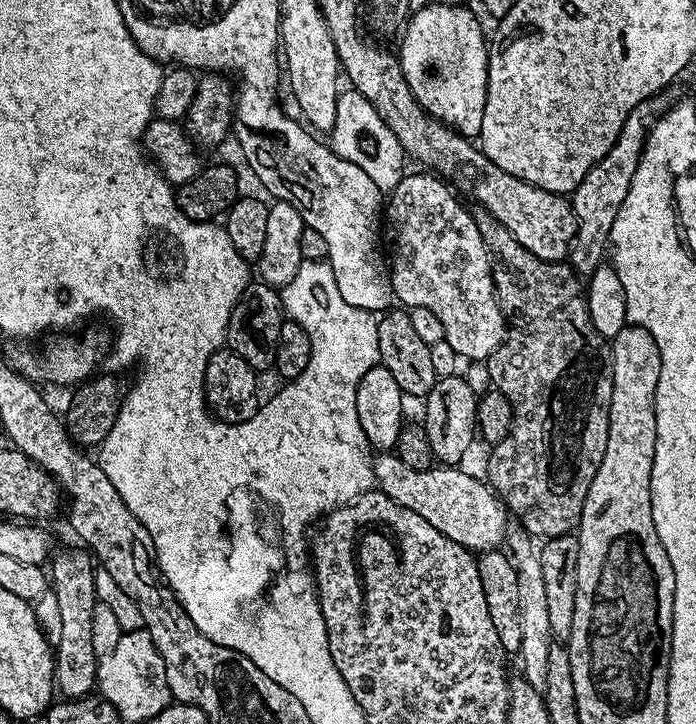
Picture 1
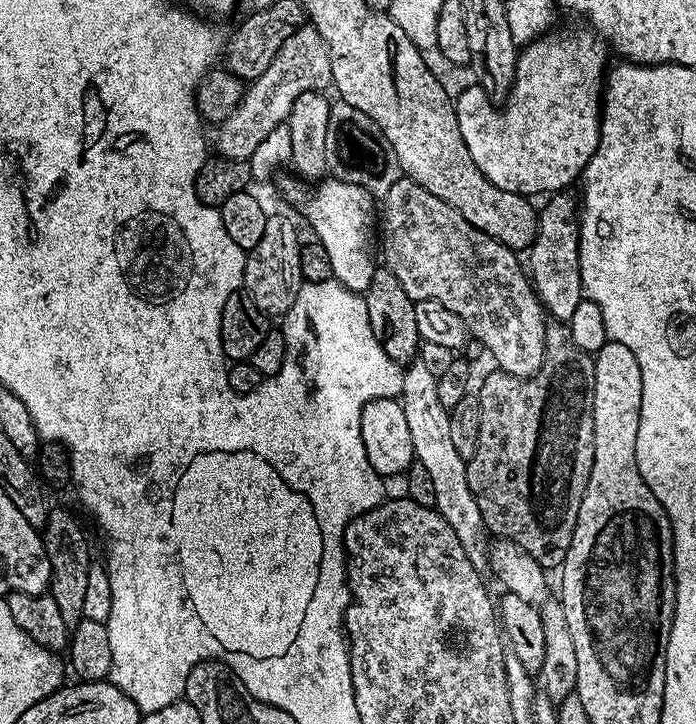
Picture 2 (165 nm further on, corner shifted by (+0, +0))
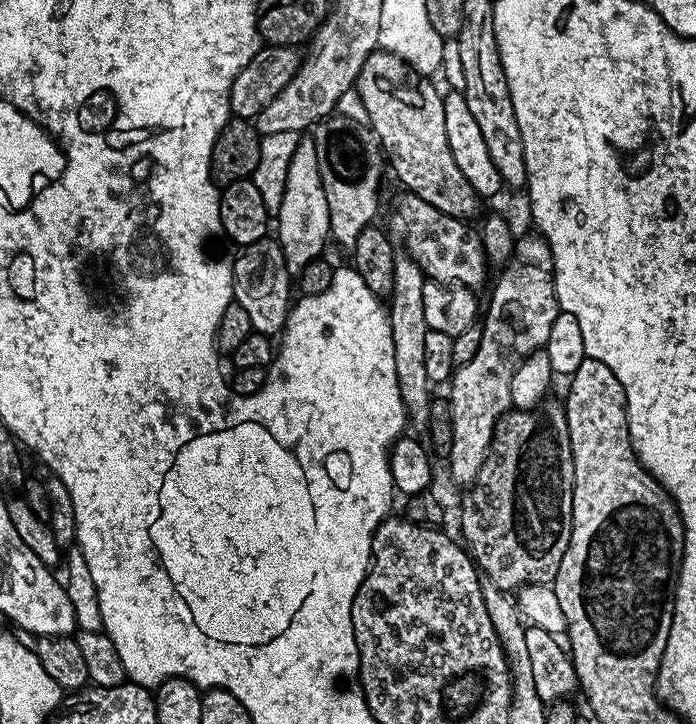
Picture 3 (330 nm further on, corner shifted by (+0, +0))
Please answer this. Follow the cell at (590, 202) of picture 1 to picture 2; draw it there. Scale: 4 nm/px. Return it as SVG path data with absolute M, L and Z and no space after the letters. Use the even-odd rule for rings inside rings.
M552 194L547 197L544 209L536 217L536 237L526 250L526 271L532 288L553 321L571 320L582 299L580 291L580 225L578 204L568 194Z

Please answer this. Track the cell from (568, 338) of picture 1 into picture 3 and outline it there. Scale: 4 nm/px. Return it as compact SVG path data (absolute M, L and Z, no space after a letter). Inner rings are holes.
M545 402L535 410L509 410L496 424L489 454L482 462L476 481L467 489L468 497L460 508L463 543L470 549L470 555L487 583L512 594L528 584L552 584L555 581L572 533L573 490L574 458L563 403Z

